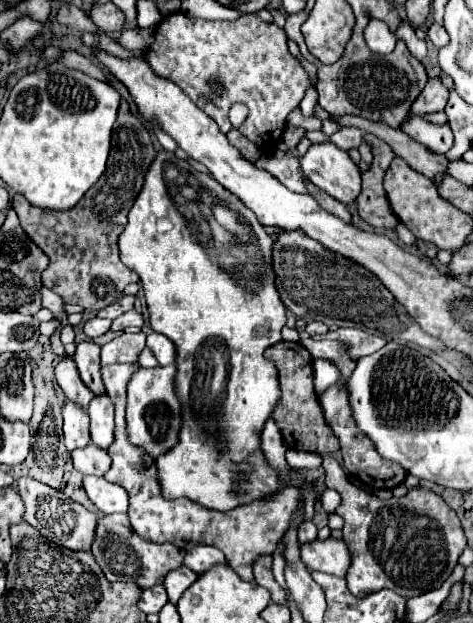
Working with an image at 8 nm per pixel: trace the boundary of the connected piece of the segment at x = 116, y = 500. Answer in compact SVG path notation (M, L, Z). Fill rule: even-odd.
M83 477L83 487L101 513L127 513L129 501L117 483L109 483L105 477Z

